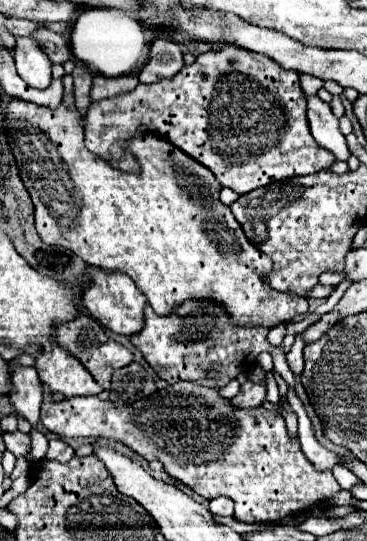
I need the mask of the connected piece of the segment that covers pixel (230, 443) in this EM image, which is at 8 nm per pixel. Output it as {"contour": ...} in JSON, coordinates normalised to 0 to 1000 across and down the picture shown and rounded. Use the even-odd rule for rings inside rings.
{"contour":[[[485,706],[474,713],[452,713],[447,721],[420,725],[398,739],[376,739],[365,750],[311,750],[294,739],[272,739],[267,732],[180,736],[169,743],[147,743],[142,721],[125,710],[114,710],[114,717],[120,736],[109,758],[109,784],[120,791],[169,810],[234,806],[338,817],[403,854],[436,850],[447,858],[447,869],[469,884],[523,902],[540,917],[561,924],[583,924],[594,917],[632,921],[643,932],[638,954],[654,965],[747,965],[845,935],[883,935],[910,913],[932,906],[899,869],[856,869],[856,861],[823,839],[817,821],[807,813],[790,813],[774,773],[757,758],[725,758],[714,750],[681,758],[632,754],[621,739],[605,739],[594,732],[594,717],[550,717],[545,710]]]}

